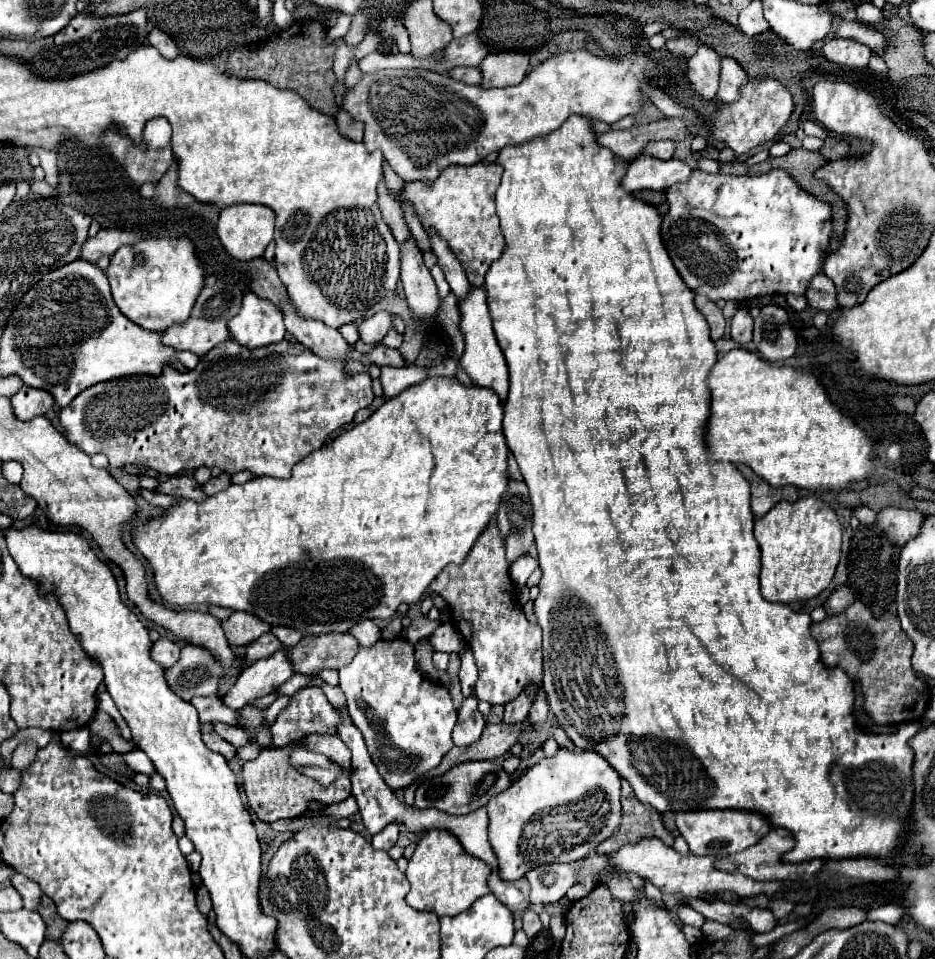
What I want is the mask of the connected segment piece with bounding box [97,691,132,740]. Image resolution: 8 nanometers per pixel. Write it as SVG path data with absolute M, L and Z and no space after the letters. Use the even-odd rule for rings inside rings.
M105 691L97 696L97 709L109 714L115 721L116 725L119 727L121 735L126 740L131 740L132 735L129 727L121 716L119 710L115 706L110 694Z

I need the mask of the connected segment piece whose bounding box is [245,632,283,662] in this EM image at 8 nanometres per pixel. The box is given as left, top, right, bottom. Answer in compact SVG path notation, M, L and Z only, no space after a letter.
M267 632L267 634L263 634L263 638L259 638L259 640L255 640L247 646L245 656L247 656L249 662L251 660L255 662L255 660L261 660L261 658L269 658L273 652L277 652L281 648L283 648L283 644L279 644L279 640L275 640L275 636L271 632Z

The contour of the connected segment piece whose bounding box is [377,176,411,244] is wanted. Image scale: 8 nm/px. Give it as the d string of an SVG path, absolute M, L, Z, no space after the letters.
M384 176L377 188L377 205L381 210L383 219L389 226L395 240L402 244L411 237L411 232L406 224L400 205L390 197Z

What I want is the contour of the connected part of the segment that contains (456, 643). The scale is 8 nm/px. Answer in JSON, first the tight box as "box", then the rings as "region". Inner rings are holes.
{"box":[429,622,465,654],"region":[[[445,622],[439,628],[435,628],[433,634],[429,636],[429,644],[431,644],[433,652],[447,652],[447,654],[457,652],[457,654],[461,654],[465,650],[465,640],[463,640],[461,632],[457,630],[457,626],[451,622]]]}

